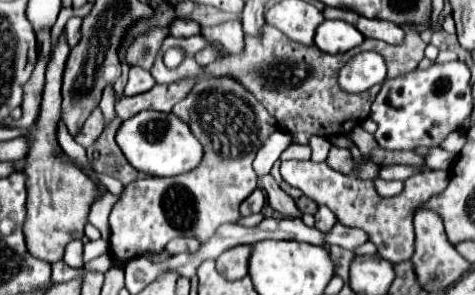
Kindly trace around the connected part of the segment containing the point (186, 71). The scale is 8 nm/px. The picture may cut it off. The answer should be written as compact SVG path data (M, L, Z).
M200 34L190 38L166 38L150 70L152 76L184 76L196 80L190 94L180 100L172 112L182 118L202 142L204 162L188 174L166 180L140 178L124 188L124 196L110 214L110 256L122 264L144 254L158 254L172 238L180 236L190 236L206 244L222 224L240 222L244 218L240 204L258 186L258 176L252 168L254 156L266 136L278 128L276 118L252 92L244 90L234 76L212 76L204 68L198 68L192 58L184 58L176 70L168 70L162 64L162 54L172 46L184 46L188 54L194 54L212 44Z

